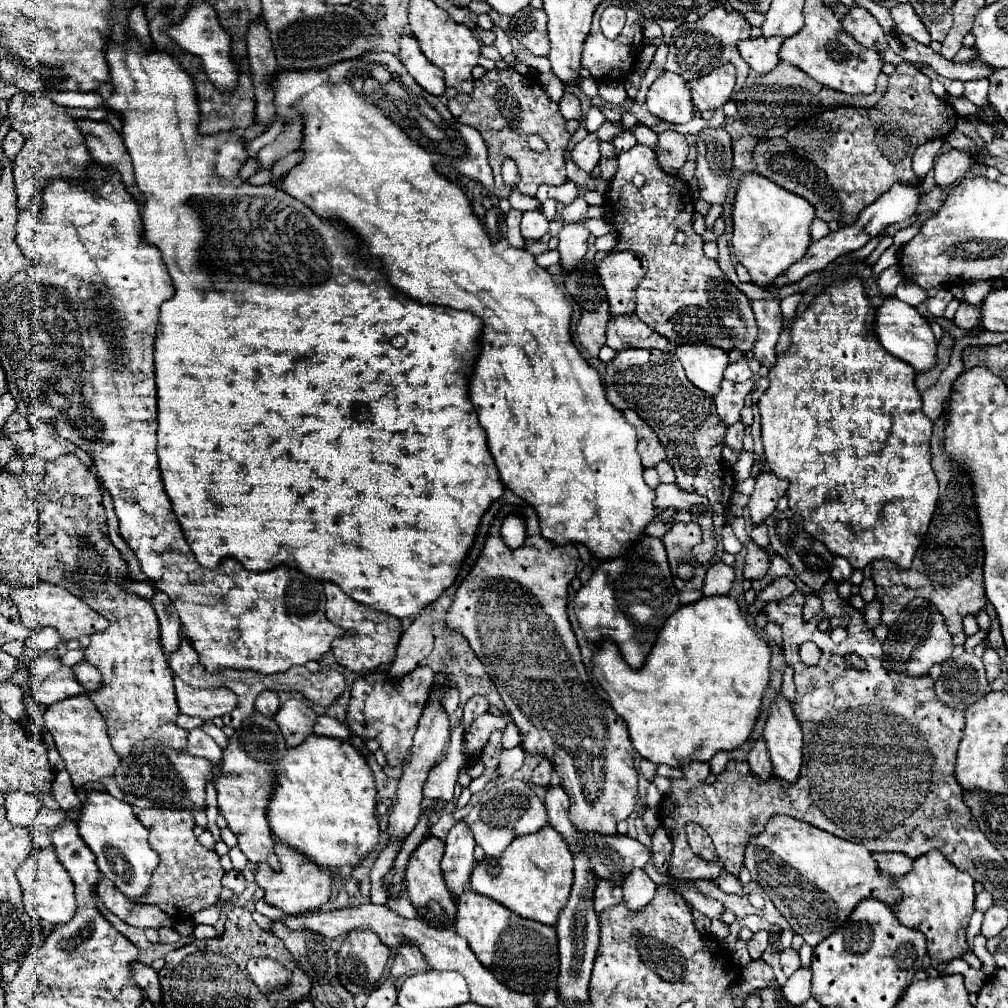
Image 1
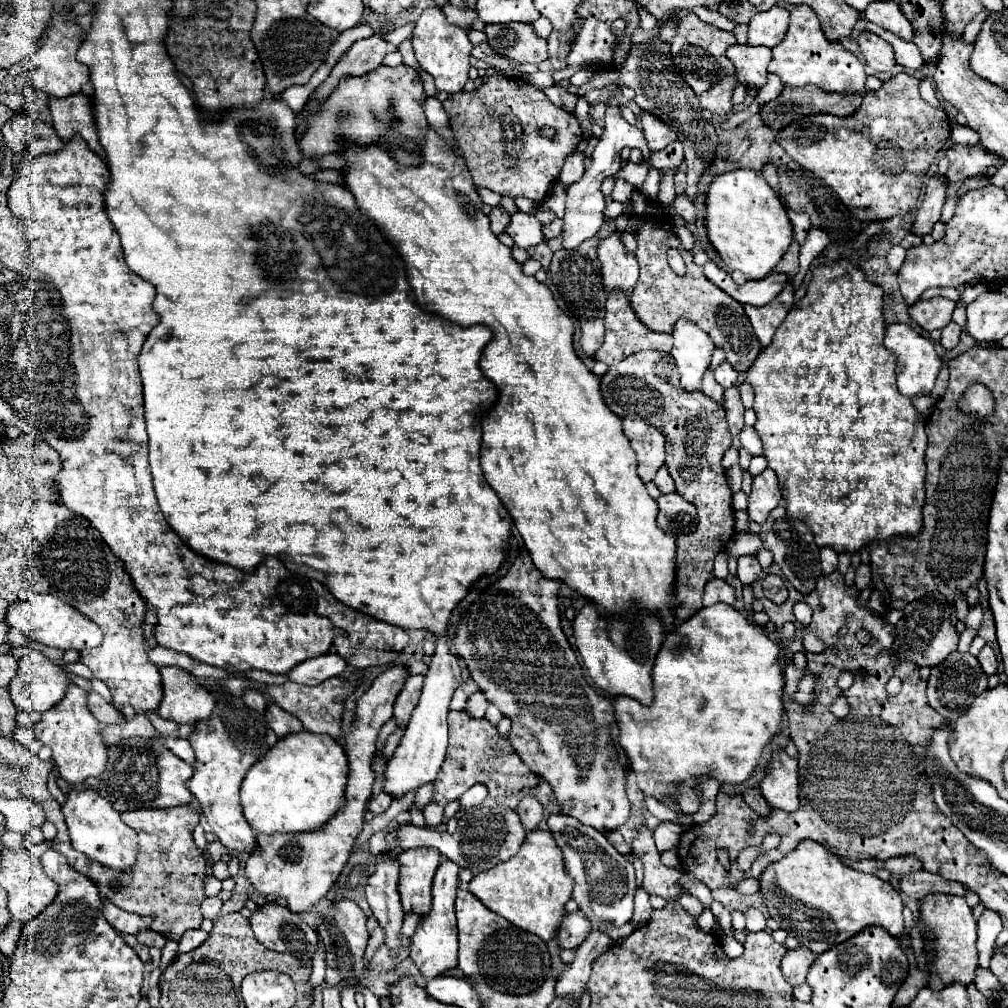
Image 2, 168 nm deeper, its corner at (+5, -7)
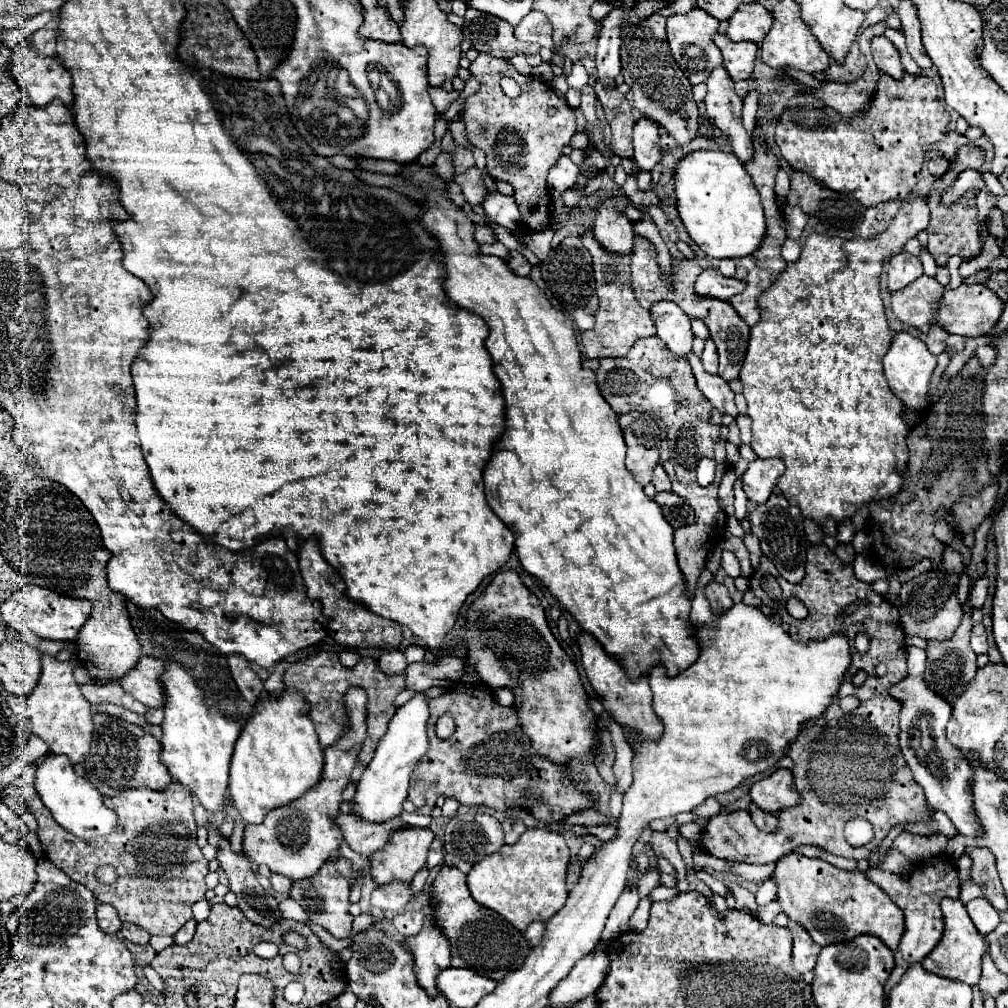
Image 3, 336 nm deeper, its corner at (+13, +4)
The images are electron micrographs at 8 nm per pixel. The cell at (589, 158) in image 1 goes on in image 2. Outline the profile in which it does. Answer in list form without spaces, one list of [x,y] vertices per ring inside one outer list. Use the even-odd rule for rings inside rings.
[[[574,153],[574,155],[570,155],[570,159],[566,159],[566,163],[564,163],[558,179],[560,179],[560,183],[564,187],[570,187],[582,175],[584,175],[584,153]]]

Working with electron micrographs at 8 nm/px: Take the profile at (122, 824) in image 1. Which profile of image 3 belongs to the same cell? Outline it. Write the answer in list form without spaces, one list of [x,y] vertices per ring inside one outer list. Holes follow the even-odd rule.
[[[44,756],[38,762],[38,772],[36,772],[36,790],[44,802],[44,806],[52,812],[54,820],[68,830],[70,834],[90,840],[98,836],[108,836],[114,832],[118,824],[118,816],[114,810],[108,810],[102,802],[102,794],[86,780],[80,778],[74,772],[74,766],[66,756]]]

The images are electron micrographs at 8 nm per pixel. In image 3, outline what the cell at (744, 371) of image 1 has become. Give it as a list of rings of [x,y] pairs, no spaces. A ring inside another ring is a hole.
[[[706,340],[706,348],[704,348],[704,354],[702,354],[702,364],[704,364],[706,372],[718,374],[718,352],[716,352],[716,344],[712,340]]]

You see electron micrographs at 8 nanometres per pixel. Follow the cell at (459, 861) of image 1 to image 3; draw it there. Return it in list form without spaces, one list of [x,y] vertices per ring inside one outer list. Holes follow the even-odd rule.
[[[428,904],[422,930],[414,936],[404,936],[404,944],[414,956],[414,974],[418,984],[430,992],[430,996],[438,994],[436,974],[450,966],[450,942],[444,932],[436,928],[434,904]]]

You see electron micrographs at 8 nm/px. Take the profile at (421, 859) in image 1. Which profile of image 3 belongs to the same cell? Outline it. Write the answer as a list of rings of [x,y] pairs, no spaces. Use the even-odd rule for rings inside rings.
[[[404,828],[390,836],[388,844],[372,854],[370,874],[376,884],[410,884],[418,870],[426,866],[426,854],[434,840],[430,828]]]

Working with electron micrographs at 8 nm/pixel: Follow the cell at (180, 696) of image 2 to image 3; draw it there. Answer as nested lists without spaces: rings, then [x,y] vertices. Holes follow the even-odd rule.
[[[140,656],[136,668],[120,680],[120,686],[148,708],[164,708],[166,692],[162,692],[162,672],[166,664],[154,656]]]

